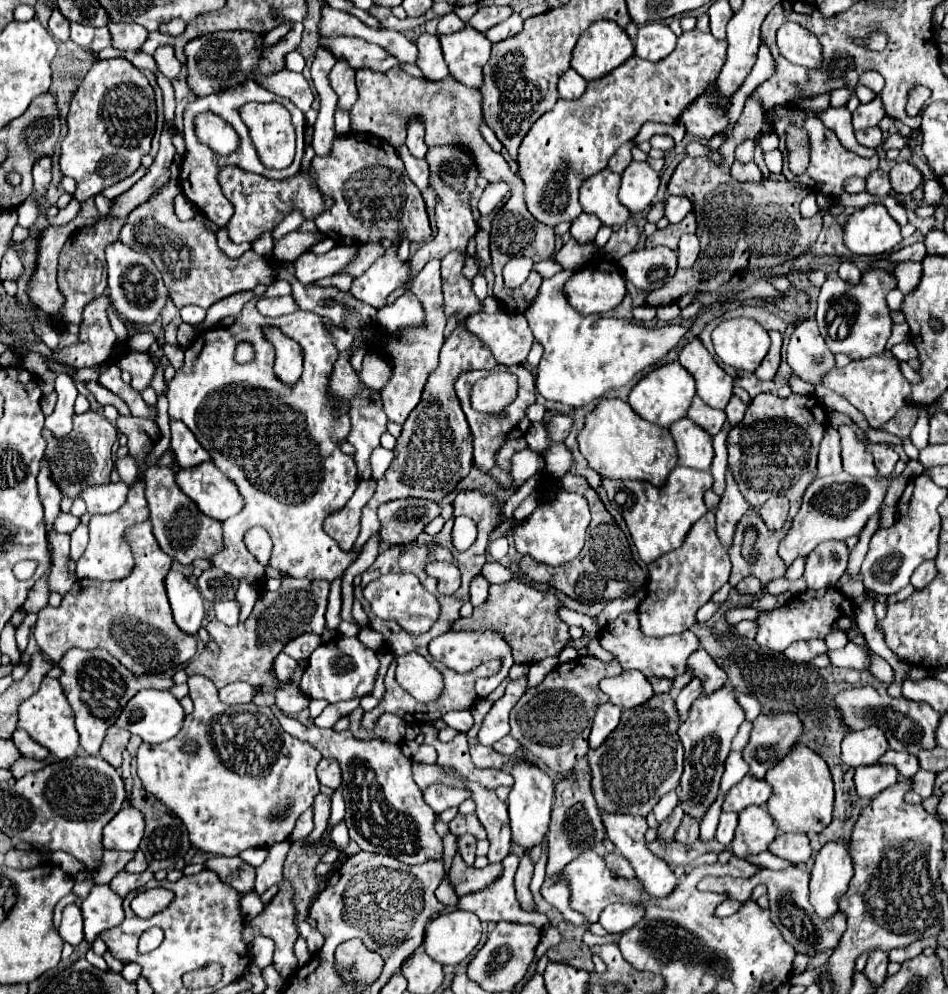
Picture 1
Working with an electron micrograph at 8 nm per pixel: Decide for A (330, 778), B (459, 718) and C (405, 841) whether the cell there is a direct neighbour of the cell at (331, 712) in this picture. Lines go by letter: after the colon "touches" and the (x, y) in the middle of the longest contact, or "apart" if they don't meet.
A: apart
B: apart
C: touches (323, 727)

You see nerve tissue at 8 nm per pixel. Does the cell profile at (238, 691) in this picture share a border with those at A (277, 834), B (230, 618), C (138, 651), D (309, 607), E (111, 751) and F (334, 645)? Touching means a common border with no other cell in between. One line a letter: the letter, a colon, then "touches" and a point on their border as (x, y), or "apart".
A: touches (228, 703)
B: apart
C: apart
D: touches (243, 681)
E: apart
F: apart

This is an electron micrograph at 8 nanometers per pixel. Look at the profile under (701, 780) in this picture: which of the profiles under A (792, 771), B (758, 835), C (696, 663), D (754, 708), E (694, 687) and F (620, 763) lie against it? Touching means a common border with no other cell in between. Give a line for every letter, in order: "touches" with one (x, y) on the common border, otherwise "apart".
A: apart
B: apart
C: touches (716, 689)
D: touches (740, 706)
E: touches (690, 707)
F: touches (683, 754)

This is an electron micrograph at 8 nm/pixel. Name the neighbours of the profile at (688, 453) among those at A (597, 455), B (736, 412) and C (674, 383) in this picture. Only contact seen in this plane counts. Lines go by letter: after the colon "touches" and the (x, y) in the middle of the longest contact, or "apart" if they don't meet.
A: touches (675, 445)
B: apart
C: touches (676, 421)

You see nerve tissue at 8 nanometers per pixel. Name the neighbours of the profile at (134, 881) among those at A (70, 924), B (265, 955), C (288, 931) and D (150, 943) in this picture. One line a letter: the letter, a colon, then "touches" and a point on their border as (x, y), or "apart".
A: apart
B: apart
C: apart
D: apart

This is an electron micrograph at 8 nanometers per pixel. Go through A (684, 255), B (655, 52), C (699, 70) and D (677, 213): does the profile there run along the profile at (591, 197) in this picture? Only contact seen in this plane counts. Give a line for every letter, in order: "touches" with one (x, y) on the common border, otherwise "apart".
A: apart
B: apart
C: touches (582, 183)
D: apart

